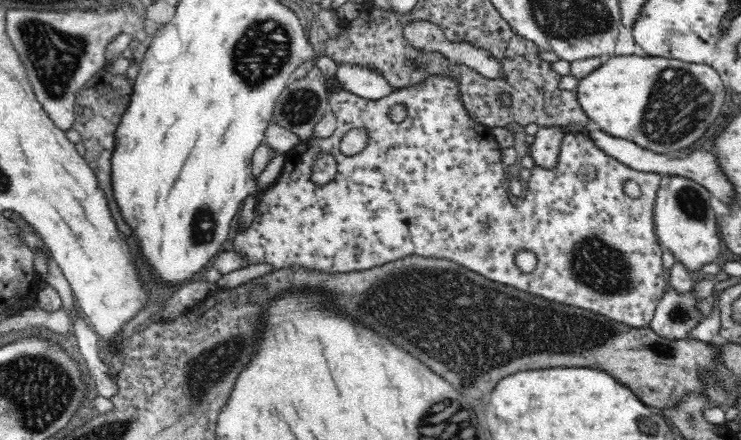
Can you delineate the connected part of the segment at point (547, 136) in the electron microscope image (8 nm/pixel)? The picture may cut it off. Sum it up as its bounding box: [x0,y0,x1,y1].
[527,126,566,170]

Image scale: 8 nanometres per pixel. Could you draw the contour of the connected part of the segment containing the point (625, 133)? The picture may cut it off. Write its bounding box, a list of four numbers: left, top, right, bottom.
[576,55,724,155]

